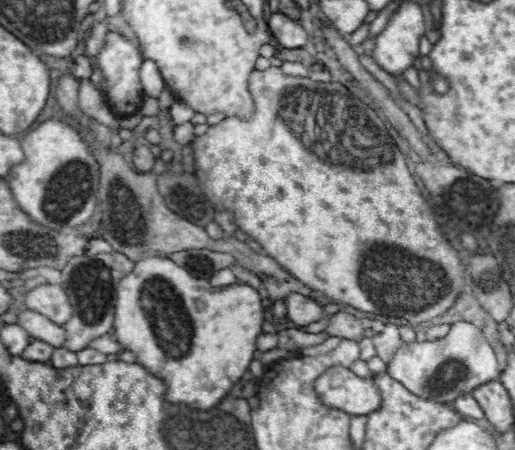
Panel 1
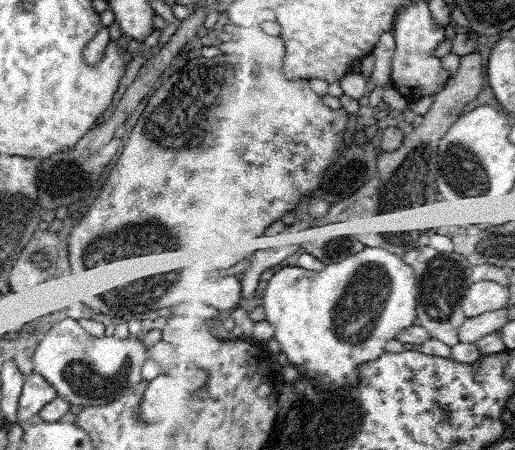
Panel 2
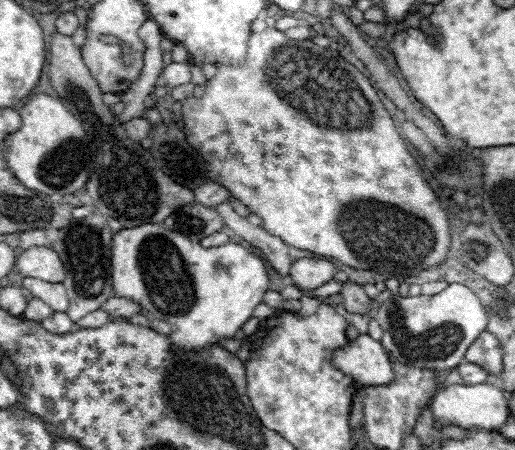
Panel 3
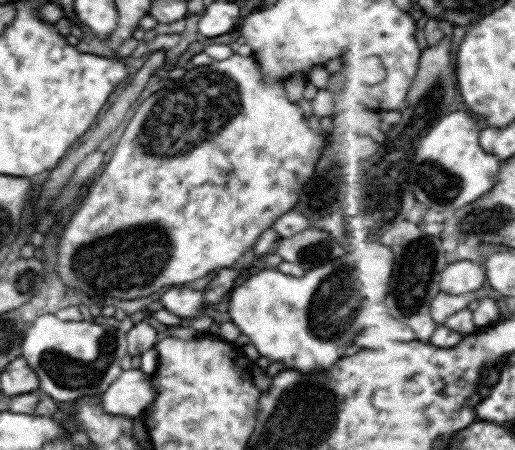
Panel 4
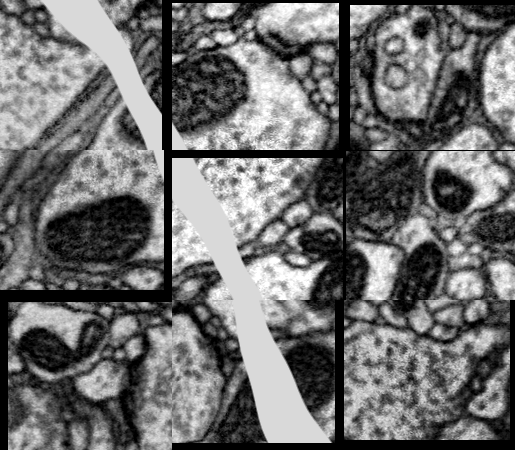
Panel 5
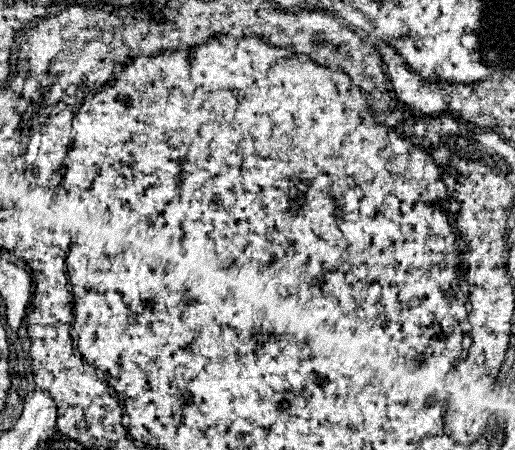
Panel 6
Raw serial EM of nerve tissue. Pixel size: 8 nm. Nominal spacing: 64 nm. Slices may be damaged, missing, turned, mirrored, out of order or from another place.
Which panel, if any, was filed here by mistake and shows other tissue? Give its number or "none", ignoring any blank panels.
6

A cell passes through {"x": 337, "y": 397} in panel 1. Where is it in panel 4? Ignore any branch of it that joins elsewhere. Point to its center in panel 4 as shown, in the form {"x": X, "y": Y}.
{"x": 129, "y": 396}

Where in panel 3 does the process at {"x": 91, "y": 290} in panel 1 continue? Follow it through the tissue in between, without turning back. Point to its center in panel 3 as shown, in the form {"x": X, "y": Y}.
{"x": 84, "y": 246}

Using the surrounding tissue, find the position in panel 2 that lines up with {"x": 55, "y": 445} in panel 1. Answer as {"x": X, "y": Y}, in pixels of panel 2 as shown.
{"x": 468, "y": 437}

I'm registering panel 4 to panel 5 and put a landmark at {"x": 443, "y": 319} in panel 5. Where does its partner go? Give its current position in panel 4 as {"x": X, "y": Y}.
{"x": 450, "y": 325}

